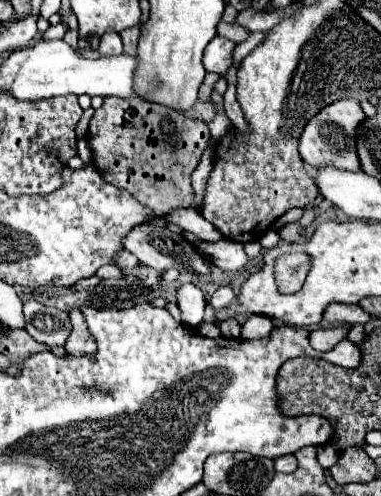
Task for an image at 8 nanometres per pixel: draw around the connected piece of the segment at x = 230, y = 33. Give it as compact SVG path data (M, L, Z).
M223 20L217 24L217 34L223 36L223 38L227 38L227 40L231 40L231 42L235 42L235 44L243 42L243 40L249 36L249 32L247 32L245 28L241 28L241 26L237 26L237 24L223 22Z

